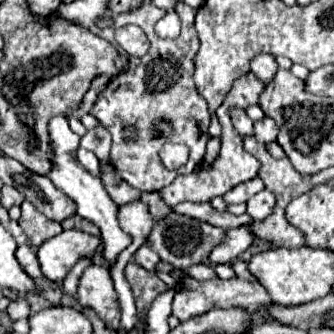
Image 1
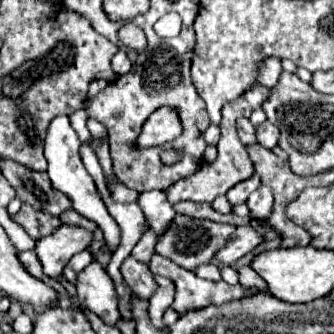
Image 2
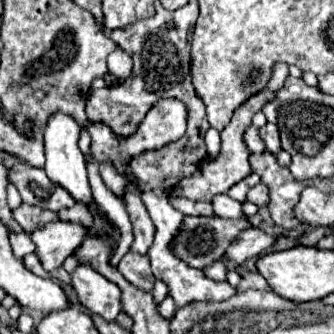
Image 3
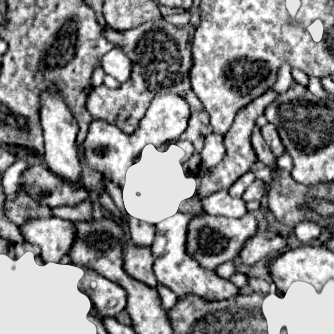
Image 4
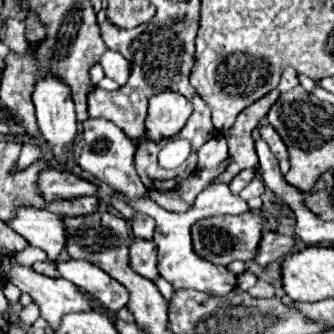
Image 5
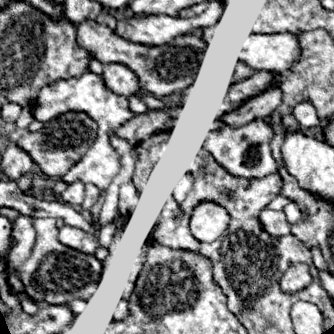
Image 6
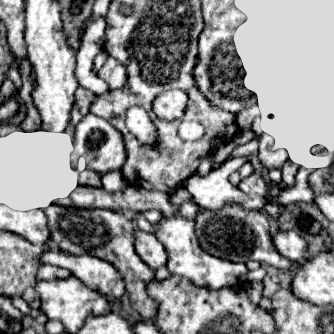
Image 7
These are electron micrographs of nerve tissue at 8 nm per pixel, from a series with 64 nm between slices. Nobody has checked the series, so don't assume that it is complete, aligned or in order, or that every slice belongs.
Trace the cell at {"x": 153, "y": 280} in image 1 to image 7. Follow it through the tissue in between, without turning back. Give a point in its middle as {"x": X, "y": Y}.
{"x": 147, "y": 245}

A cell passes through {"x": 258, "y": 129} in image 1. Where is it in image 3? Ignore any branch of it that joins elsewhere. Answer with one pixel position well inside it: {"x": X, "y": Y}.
{"x": 270, "y": 135}

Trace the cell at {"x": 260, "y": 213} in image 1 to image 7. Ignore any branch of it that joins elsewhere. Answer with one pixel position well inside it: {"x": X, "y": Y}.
{"x": 256, "y": 184}

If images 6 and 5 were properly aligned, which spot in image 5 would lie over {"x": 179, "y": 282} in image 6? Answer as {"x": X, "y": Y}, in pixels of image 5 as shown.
{"x": 228, "y": 74}

